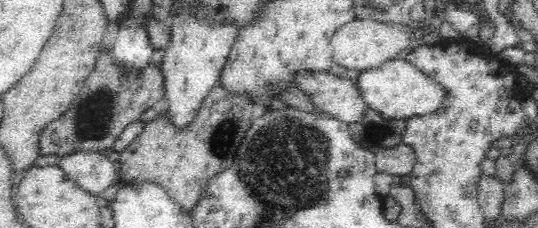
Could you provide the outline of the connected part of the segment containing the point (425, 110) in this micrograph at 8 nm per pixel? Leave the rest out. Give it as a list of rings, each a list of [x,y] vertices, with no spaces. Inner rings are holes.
[[[407,59],[384,62],[377,67],[361,71],[357,78],[357,87],[368,108],[378,111],[385,118],[397,120],[433,114],[446,94],[442,85],[420,72]]]

